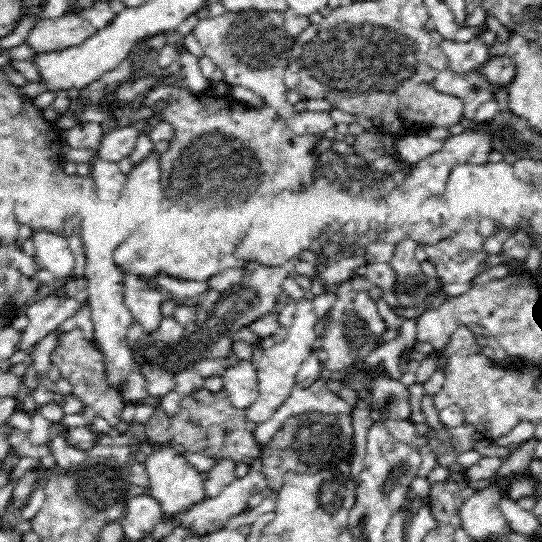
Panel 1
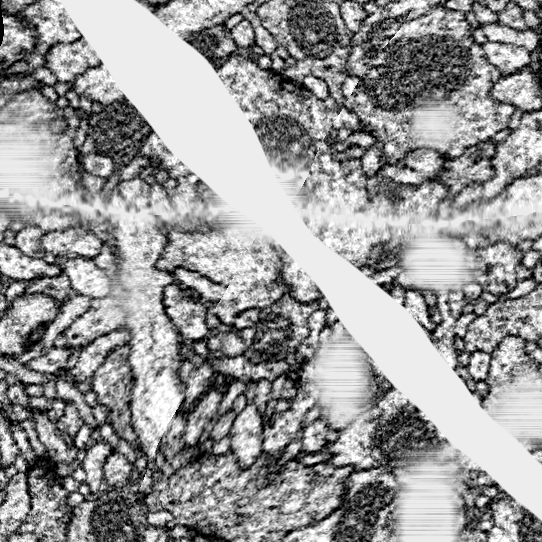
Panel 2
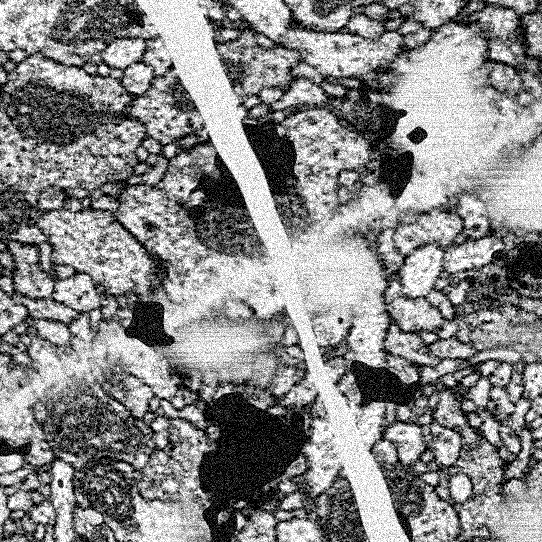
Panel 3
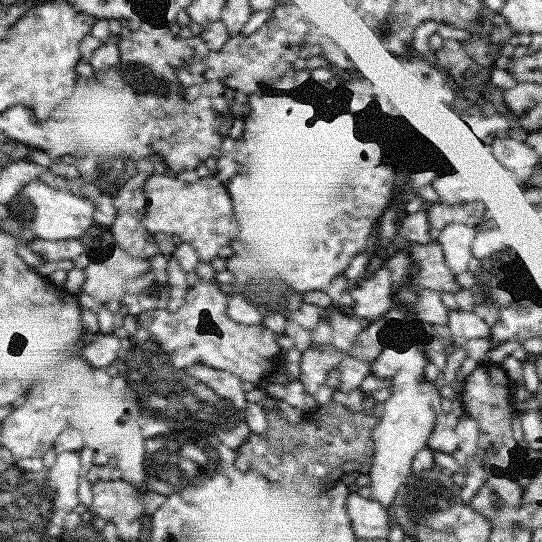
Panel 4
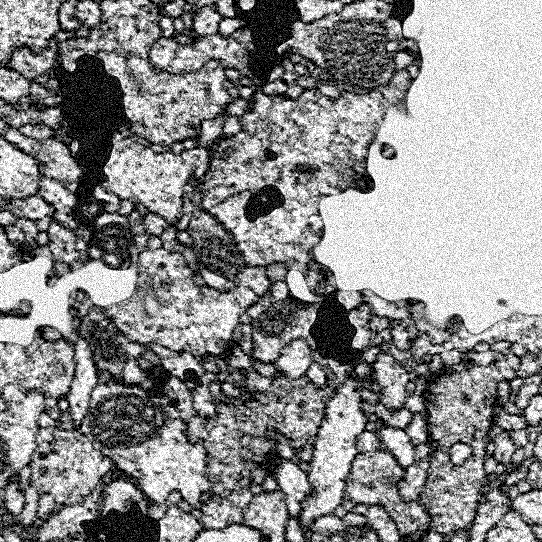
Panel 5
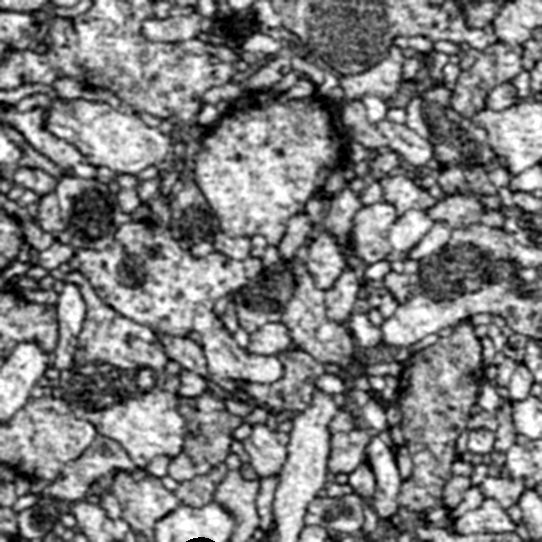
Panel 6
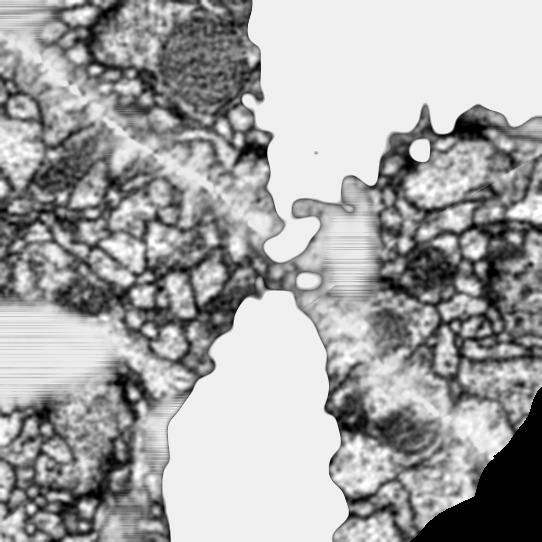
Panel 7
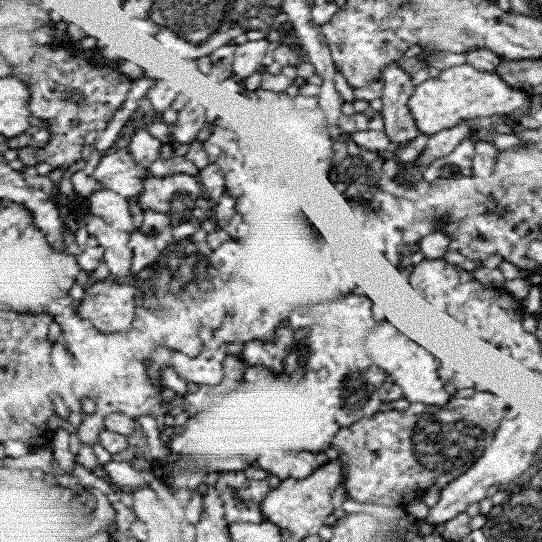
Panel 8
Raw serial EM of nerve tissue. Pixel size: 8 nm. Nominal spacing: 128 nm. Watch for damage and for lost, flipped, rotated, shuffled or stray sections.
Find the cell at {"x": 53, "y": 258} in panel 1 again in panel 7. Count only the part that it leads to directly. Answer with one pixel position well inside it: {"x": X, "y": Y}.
{"x": 129, "y": 252}

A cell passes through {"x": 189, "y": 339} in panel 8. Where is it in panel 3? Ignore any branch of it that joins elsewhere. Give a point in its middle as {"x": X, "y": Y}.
{"x": 287, "y": 377}

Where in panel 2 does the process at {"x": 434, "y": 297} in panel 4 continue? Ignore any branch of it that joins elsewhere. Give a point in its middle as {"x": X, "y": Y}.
{"x": 90, "y": 358}

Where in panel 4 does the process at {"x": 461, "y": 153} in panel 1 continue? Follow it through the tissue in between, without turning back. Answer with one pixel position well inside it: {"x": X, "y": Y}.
{"x": 56, "y": 138}

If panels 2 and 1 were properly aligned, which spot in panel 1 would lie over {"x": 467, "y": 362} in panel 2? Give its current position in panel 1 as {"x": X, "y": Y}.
{"x": 416, "y": 349}

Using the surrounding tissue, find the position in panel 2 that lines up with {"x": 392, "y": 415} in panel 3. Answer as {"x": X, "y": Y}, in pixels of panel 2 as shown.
{"x": 118, "y": 421}

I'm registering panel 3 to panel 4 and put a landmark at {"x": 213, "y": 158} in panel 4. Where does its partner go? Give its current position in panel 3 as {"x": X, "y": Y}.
{"x": 110, "y": 185}

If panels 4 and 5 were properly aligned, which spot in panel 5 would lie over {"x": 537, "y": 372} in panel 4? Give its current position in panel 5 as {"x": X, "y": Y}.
{"x": 511, "y": 380}

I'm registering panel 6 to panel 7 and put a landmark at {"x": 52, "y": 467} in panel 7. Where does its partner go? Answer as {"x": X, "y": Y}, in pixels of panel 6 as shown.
{"x": 473, "y": 448}

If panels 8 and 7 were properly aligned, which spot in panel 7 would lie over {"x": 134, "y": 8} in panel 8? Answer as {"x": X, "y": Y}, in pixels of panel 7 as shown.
{"x": 143, "y": 83}

